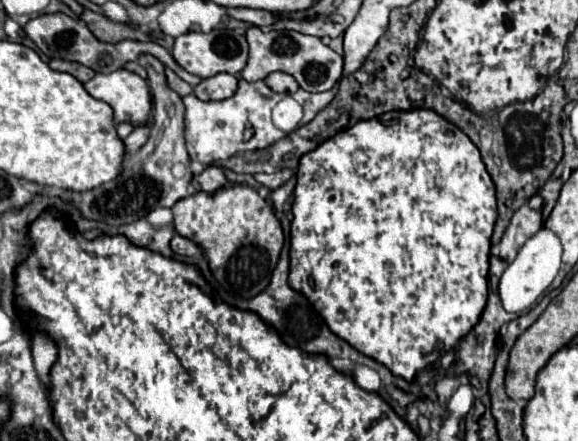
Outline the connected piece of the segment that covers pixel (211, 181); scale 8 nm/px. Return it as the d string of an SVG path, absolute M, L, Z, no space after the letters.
M207 167L201 175L193 177L193 185L199 187L199 191L205 191L205 193L215 193L223 187L229 185L225 173L219 169L219 167Z

